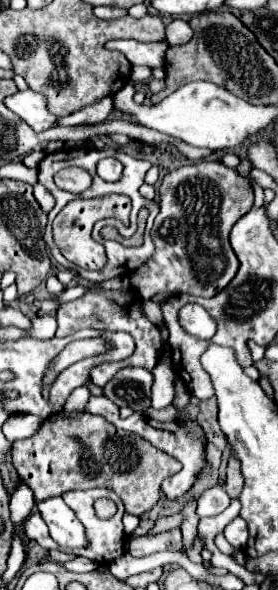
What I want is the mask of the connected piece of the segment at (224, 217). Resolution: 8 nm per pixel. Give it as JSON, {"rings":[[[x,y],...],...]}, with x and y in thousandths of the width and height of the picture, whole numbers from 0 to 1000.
{"rings":[[[730,271],[608,292],[579,308],[572,332],[579,359],[543,390],[565,424],[507,454],[471,461],[471,485],[500,488],[514,508],[565,495],[673,495],[723,505],[781,502],[860,458],[824,393],[910,353],[910,319],[853,288],[795,275]]]}

